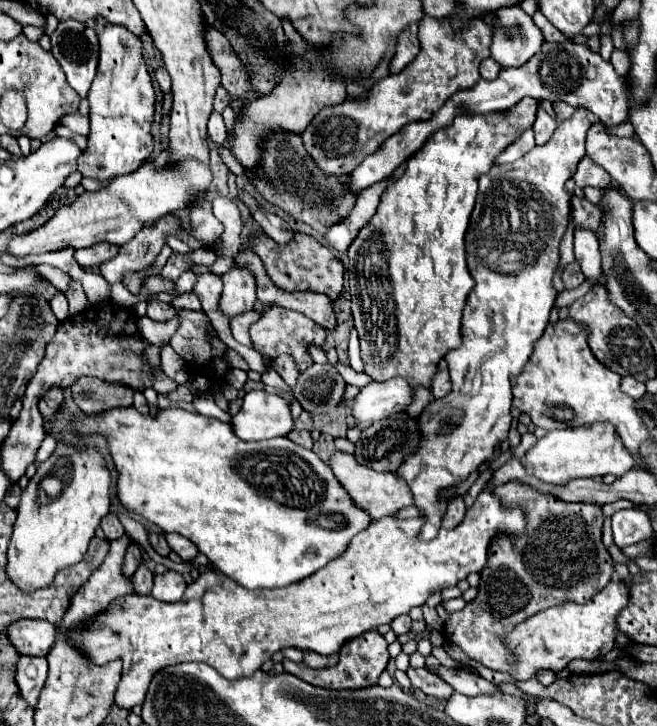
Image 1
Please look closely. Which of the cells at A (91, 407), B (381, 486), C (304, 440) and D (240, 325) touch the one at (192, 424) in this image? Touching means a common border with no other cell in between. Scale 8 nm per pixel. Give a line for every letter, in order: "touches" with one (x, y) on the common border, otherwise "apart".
A: touches (115, 407)
B: touches (349, 494)
C: touches (298, 443)
D: apart

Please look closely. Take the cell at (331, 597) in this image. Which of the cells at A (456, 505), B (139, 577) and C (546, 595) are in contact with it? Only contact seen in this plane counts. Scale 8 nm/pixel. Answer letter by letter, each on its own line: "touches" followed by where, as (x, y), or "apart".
A: touches (457, 524)
B: touches (142, 594)
C: touches (505, 533)

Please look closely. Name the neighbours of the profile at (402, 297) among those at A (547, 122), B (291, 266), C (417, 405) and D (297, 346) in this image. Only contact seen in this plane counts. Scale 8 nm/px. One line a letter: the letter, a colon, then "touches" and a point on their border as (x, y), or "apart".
A: touches (535, 116)
B: touches (345, 282)
C: touches (422, 385)
D: apart

